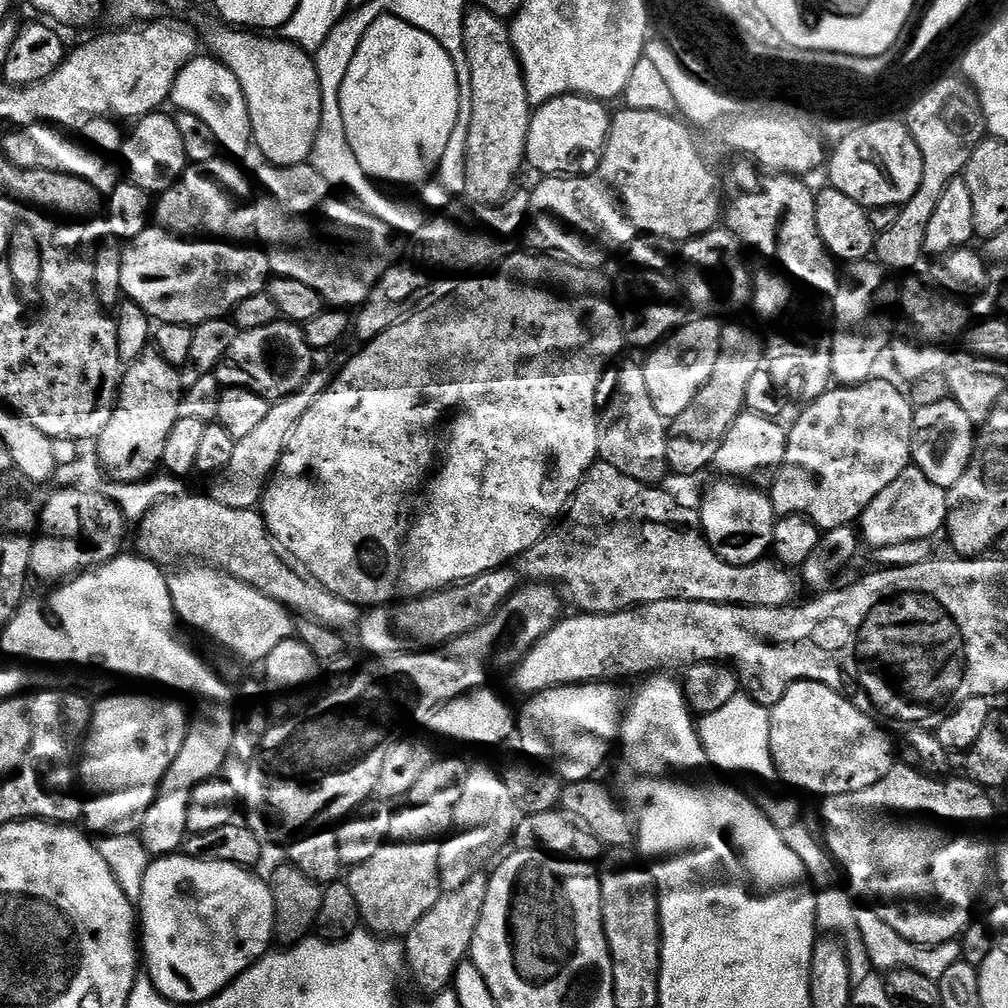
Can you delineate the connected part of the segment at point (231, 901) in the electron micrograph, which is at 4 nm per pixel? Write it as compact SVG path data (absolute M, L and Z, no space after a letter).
M183 854L162 856L149 863L138 901L142 964L148 967L147 979L173 1005L203 1005L205 1000L223 992L256 961L269 955L276 931L276 903L271 883L267 879L259 880L254 873L230 862L206 862Z

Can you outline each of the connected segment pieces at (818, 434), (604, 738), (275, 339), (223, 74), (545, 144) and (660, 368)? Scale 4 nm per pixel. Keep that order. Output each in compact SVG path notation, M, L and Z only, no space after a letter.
M873 378L861 384L829 387L821 396L815 397L811 402L808 402L808 405L801 410L800 417L793 422L792 428L790 424L790 427L787 429L788 445L786 446L784 463L780 465L778 475L770 484L772 505L777 517L804 516L810 522L814 522L824 532L829 532L835 528L846 528L855 525L874 498L877 498L878 494L882 493L882 490L885 490L886 486L894 482L912 464L913 411L912 403L908 401L908 397L903 391L899 392L890 381L879 380L879 378Z
M612 682L594 684L563 684L561 688L548 688L545 692L537 692L524 709L518 712L518 736L520 732L520 748L528 756L536 760L556 760L555 771L561 781L590 780L597 775L600 763L608 756L612 744L617 743L620 726L624 722L626 700L620 697L617 685Z
M277 318L274 322L270 322L270 326L258 326L258 330L237 331L230 350L226 350L226 358L222 358L214 375L224 388L245 388L264 400L275 402L285 400L304 385L308 375L314 371L312 356L314 356L314 349L306 342L303 327L290 320Z
M197 54L193 56L178 74L170 104L173 109L190 114L198 114L206 126L210 126L217 145L224 148L229 157L240 158L253 147L252 127L250 126L250 114L246 110L246 98L242 94L242 86L238 86L238 78L225 64L208 54Z
M552 96L532 113L526 142L527 167L539 174L587 174L600 164L608 144L608 128L612 116L609 105L591 96Z
M716 318L689 319L687 323L669 335L663 344L657 344L651 349L649 360L643 361L646 374L646 386L650 390L650 399L654 401L654 410L664 416L665 421L672 421L682 414L690 402L710 382L710 373L714 371L714 362L718 362L720 349L721 321Z

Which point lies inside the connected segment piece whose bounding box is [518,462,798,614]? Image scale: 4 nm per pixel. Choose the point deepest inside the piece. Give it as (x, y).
(622, 543)

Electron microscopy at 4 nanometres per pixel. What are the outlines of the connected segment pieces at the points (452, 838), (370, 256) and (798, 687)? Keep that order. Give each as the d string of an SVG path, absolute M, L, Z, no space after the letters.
M469 767L466 782L462 782L462 798L452 809L454 831L441 843L438 854L441 889L454 892L466 886L483 864L513 839L517 819L518 809L503 777L492 768Z
M305 162L305 163L303 163L303 164L299 164L299 165L298 165L298 166L286 166L286 167L285 167L285 168L279 168L279 167L278 167L278 165L276 165L276 164L269 164L269 163L265 163L265 164L264 164L264 165L263 165L263 167L264 167L264 168L260 168L260 169L258 169L258 170L257 170L257 172L256 172L256 180L257 180L257 181L256 181L256 180L255 180L255 183L256 183L256 184L257 184L257 185L258 185L258 188L259 188L259 184L258 184L258 183L260 183L260 188L261 188L261 190L262 190L262 191L264 191L264 192L265 192L265 196L260 196L260 195L257 195L257 196L256 196L256 197L255 197L255 200L254 200L254 207L255 207L255 210L256 210L256 235L257 235L257 237L258 237L258 240L259 240L259 243L260 243L260 244L261 244L261 245L262 245L262 247L263 247L263 249L264 249L264 251L265 251L265 252L267 252L267 253L268 253L268 267L269 267L269 269L271 269L271 271L272 271L272 272L273 272L273 273L275 273L275 275L277 275L277 276L285 276L285 277L286 277L286 278L294 278L294 282L303 282L303 284L305 284L305 286L310 286L310 290L318 290L318 294L319 294L319 295L320 295L320 296L321 296L321 298L323 298L323 299L324 299L324 303L325 303L325 305L328 305L328 306L335 306L335 307L337 307L337 308L343 308L343 309L345 309L345 310L352 310L352 309L355 309L355 308L356 308L356 307L357 307L357 306L359 306L359 305L361 305L361 304L363 304L363 303L364 303L364 300L365 300L365 299L366 299L366 298L367 298L367 297L368 297L368 295L369 295L369 294L370 294L370 290L371 290L371 289L372 289L372 287L374 287L374 285L376 285L376 284L377 284L377 282L379 282L379 280L380 280L380 279L381 279L381 278L382 278L382 274L386 274L386 270L387 270L387 269L388 269L388 268L390 268L390 267L392 267L392 265L393 265L393 263L394 263L394 257L395 257L395 256L396 256L396 255L397 255L397 253L396 253L396 254L395 254L395 252L396 252L396 244L395 244L395 242L394 242L394 241L392 241L392 239L394 239L394 233L393 233L393 231L392 231L392 228L391 228L391 227L390 227L390 226L386 226L386 222L382 222L382 221L381 221L381 220L379 220L379 219L378 219L378 218L374 218L374 217L373 217L373 216L371 216L371 215L370 215L370 214L366 214L366 213L365 213L365 212L364 212L364 211L363 211L363 210L362 210L362 209L360 209L360 208L357 208L357 207L356 207L356 205L355 205L355 203L352 203L352 202L349 202L349 201L348 201L348 200L347 200L347 199L344 199L344 198L341 198L341 197L340 197L340 196L339 196L339 195L336 195L336 196L337 196L337 197L336 197L336 196L328 196L328 192L329 192L329 193L330 193L330 185L328 185L328 184L327 184L327 182L325 182L325 180L324 180L324 179L323 179L323 178L322 178L322 174L318 174L318 170L317 170L317 169L316 169L316 168L314 168L314 167L312 167L312 165L311 165L311 163L308 163L308 162Z
M797 680L790 684L779 702L771 705L768 717L770 750L777 777L800 792L827 798L866 790L866 786L874 786L874 782L894 767L894 744L888 741L889 733L877 721L855 708L847 695L827 688L825 684L813 680Z

